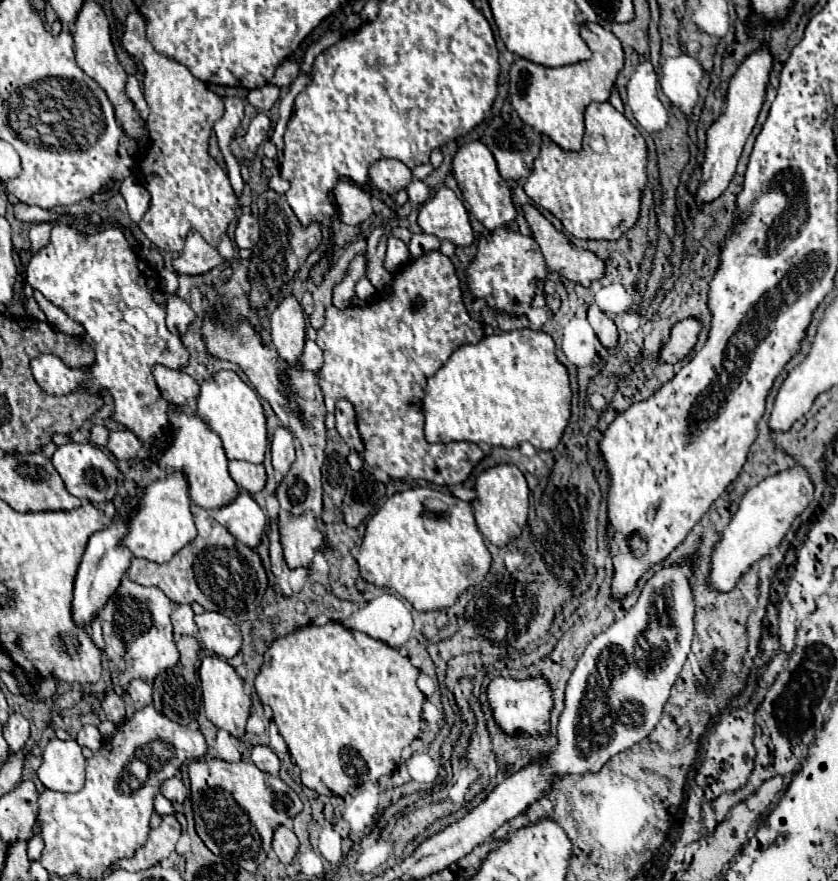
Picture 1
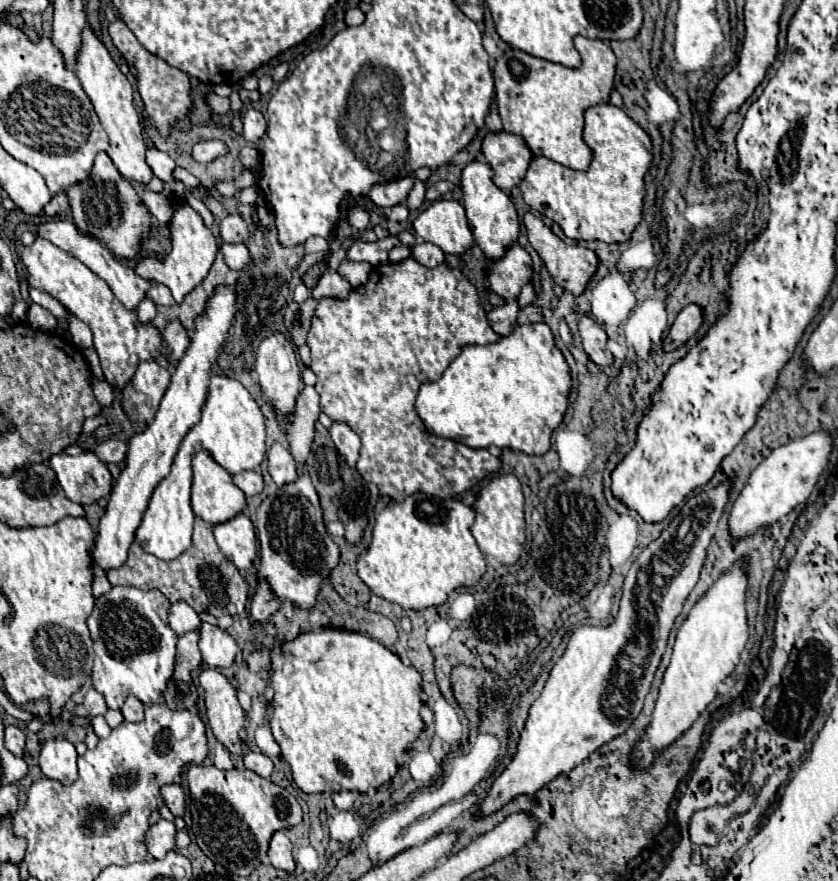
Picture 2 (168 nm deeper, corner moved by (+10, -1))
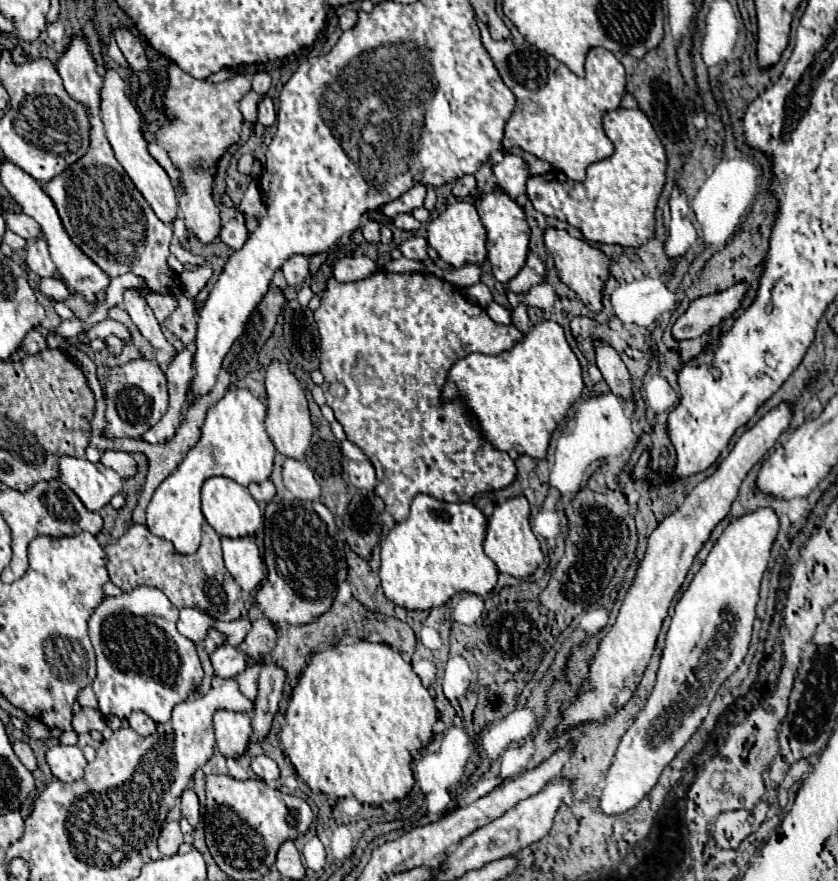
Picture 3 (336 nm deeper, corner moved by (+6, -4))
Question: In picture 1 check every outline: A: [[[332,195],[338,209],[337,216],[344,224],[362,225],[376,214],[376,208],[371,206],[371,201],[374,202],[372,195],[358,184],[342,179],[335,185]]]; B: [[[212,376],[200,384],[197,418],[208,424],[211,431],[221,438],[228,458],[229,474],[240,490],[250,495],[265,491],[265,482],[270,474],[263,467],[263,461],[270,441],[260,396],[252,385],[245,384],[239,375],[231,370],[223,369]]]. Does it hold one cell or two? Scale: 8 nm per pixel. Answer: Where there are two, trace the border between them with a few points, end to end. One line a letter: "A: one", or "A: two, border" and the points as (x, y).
A: one
B: two, border (228, 461), (239, 459), (247, 462), (262, 463)

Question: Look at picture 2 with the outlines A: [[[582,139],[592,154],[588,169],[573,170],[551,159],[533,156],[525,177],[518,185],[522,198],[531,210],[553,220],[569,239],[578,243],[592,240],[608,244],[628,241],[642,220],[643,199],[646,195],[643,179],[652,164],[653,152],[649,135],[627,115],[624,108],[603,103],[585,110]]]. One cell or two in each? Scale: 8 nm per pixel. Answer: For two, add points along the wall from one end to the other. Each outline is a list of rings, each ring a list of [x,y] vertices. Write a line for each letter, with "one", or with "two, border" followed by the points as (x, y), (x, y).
A: one

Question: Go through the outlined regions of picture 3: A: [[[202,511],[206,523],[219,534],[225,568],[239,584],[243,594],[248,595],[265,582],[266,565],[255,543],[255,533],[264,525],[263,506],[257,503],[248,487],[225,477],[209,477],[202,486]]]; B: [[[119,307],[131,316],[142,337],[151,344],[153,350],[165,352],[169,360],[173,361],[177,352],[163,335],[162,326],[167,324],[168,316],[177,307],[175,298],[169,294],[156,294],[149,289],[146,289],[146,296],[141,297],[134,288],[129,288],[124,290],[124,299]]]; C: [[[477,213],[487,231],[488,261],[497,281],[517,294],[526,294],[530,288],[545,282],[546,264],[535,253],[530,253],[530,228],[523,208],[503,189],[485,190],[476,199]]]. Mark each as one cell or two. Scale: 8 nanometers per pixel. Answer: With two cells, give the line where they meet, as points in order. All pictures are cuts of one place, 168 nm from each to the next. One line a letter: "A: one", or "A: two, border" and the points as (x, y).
A: two, border (220, 537), (237, 537), (253, 537)
B: two, border (144, 297), (154, 317), (162, 325)
C: two, border (529, 252), (522, 267), (506, 285)

